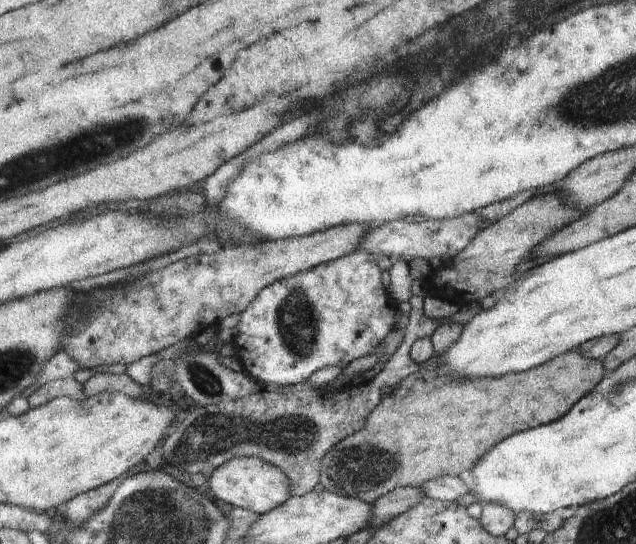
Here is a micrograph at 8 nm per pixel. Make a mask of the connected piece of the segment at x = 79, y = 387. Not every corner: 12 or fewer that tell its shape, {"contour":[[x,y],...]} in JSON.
{"contour":[[74,378],[45,383],[29,399],[38,408],[60,397],[86,400]]}

